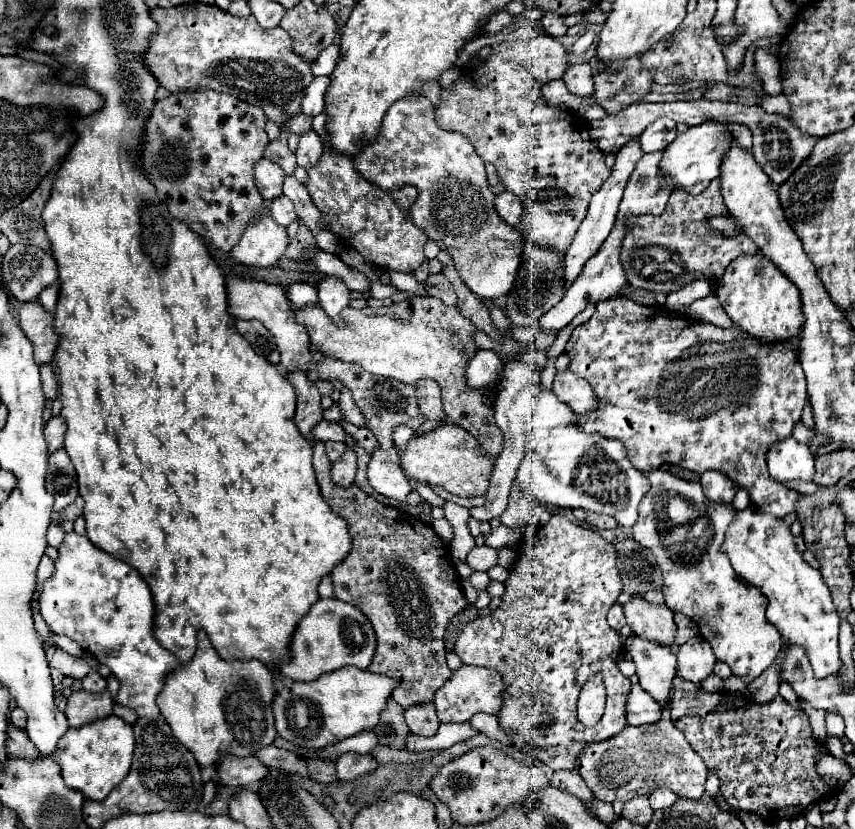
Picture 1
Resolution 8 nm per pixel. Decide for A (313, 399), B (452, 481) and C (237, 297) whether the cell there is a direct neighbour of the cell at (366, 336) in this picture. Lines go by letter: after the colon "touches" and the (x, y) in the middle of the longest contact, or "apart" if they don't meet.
A: apart
B: touches (474, 437)
C: touches (305, 328)

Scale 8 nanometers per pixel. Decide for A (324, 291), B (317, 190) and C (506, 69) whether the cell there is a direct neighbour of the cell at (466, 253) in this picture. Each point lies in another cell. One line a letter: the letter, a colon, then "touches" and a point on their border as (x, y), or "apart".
A: apart
B: touches (394, 189)
C: touches (459, 132)

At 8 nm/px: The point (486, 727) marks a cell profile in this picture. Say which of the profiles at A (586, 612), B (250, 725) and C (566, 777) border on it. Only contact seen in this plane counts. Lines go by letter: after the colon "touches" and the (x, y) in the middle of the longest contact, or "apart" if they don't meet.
A: touches (503, 730)
B: apart
C: apart

